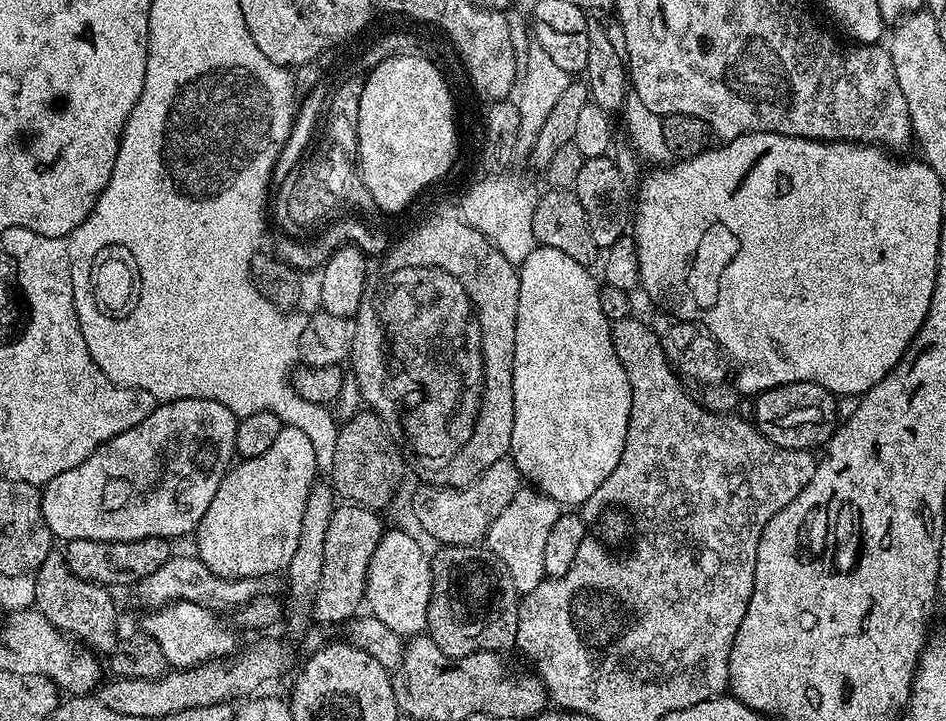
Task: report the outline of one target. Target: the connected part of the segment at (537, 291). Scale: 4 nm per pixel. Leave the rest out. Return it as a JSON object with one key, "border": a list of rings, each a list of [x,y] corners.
{"border":[[[537,246],[519,266],[520,289],[518,290],[518,318],[514,334],[514,358],[512,359],[512,385],[514,386],[514,434],[512,435],[512,451],[510,458],[518,466],[521,477],[531,487],[545,492],[562,506],[587,505],[590,494],[610,478],[610,470],[618,466],[622,458],[622,446],[626,442],[626,430],[630,422],[630,378],[626,378],[626,370],[622,370],[622,362],[618,362],[618,354],[614,354],[612,341],[612,325],[602,310],[600,301],[601,285],[591,276],[589,269],[583,264],[574,262],[574,258],[562,254],[562,250]]]}

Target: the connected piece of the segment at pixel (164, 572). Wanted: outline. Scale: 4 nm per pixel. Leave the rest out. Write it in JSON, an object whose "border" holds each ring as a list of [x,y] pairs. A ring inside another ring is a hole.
{"border":[[[174,554],[166,562],[166,566],[161,566],[160,569],[154,570],[154,574],[138,581],[134,591],[137,598],[145,604],[145,609],[159,610],[167,608],[169,604],[185,600],[200,604],[203,608],[215,609],[216,604],[225,604],[226,607],[232,608],[231,610],[239,610],[242,605],[249,604],[261,591],[261,581],[257,577],[227,580],[214,574],[214,570],[210,570],[210,566],[206,566],[199,555],[191,555]]]}

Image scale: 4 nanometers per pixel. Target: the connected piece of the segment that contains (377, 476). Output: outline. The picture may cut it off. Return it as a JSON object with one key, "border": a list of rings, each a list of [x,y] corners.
{"border":[[[371,410],[363,411],[339,425],[338,442],[334,442],[334,470],[330,473],[330,483],[345,501],[362,504],[373,510],[384,510],[395,498],[404,480],[406,457],[384,427],[384,421]]]}

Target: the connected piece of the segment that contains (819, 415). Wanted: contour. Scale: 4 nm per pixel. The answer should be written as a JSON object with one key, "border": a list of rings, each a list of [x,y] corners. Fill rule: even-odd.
{"border":[[[790,382],[776,388],[764,388],[760,395],[755,397],[754,404],[756,429],[767,440],[783,448],[819,449],[827,445],[838,427],[837,397],[814,382]]]}

